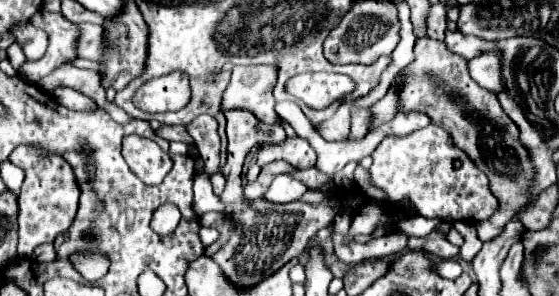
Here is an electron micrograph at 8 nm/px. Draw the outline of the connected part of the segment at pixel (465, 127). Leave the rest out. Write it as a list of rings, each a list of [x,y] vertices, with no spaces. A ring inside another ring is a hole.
[[[416,39],[414,61],[406,65],[398,81],[398,109],[402,113],[418,111],[430,117],[432,125],[438,125],[450,133],[454,145],[458,145],[476,167],[490,179],[490,191],[500,203],[500,209],[486,221],[478,223],[480,241],[490,241],[502,233],[506,221],[522,207],[522,189],[530,181],[530,161],[526,161],[526,149],[518,139],[518,127],[502,111],[496,93],[482,89],[468,75],[466,59],[450,53],[442,41]]]

